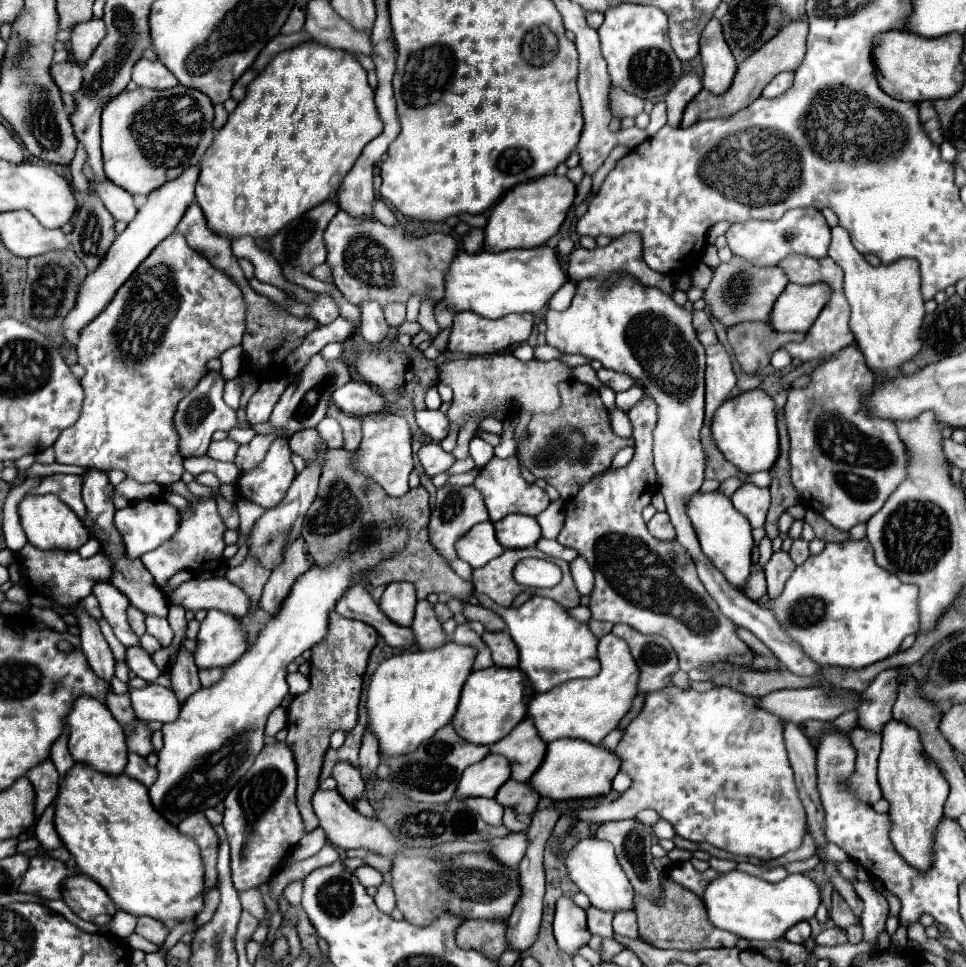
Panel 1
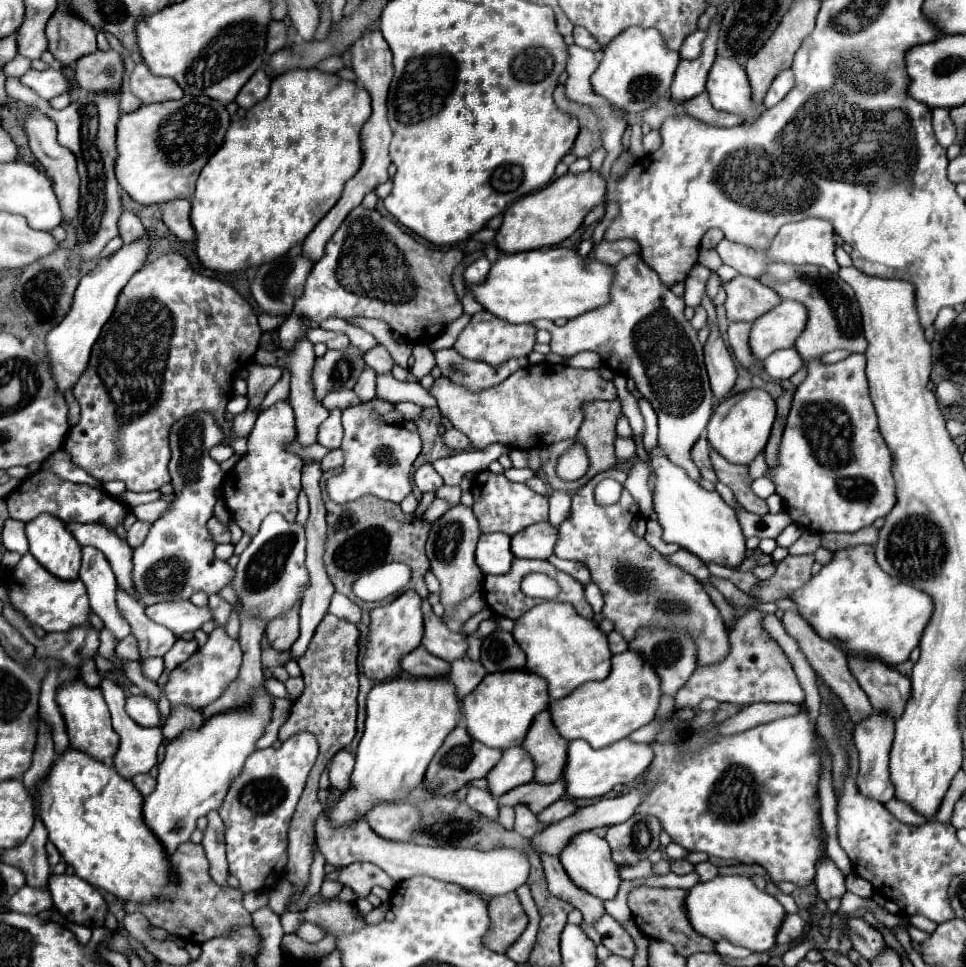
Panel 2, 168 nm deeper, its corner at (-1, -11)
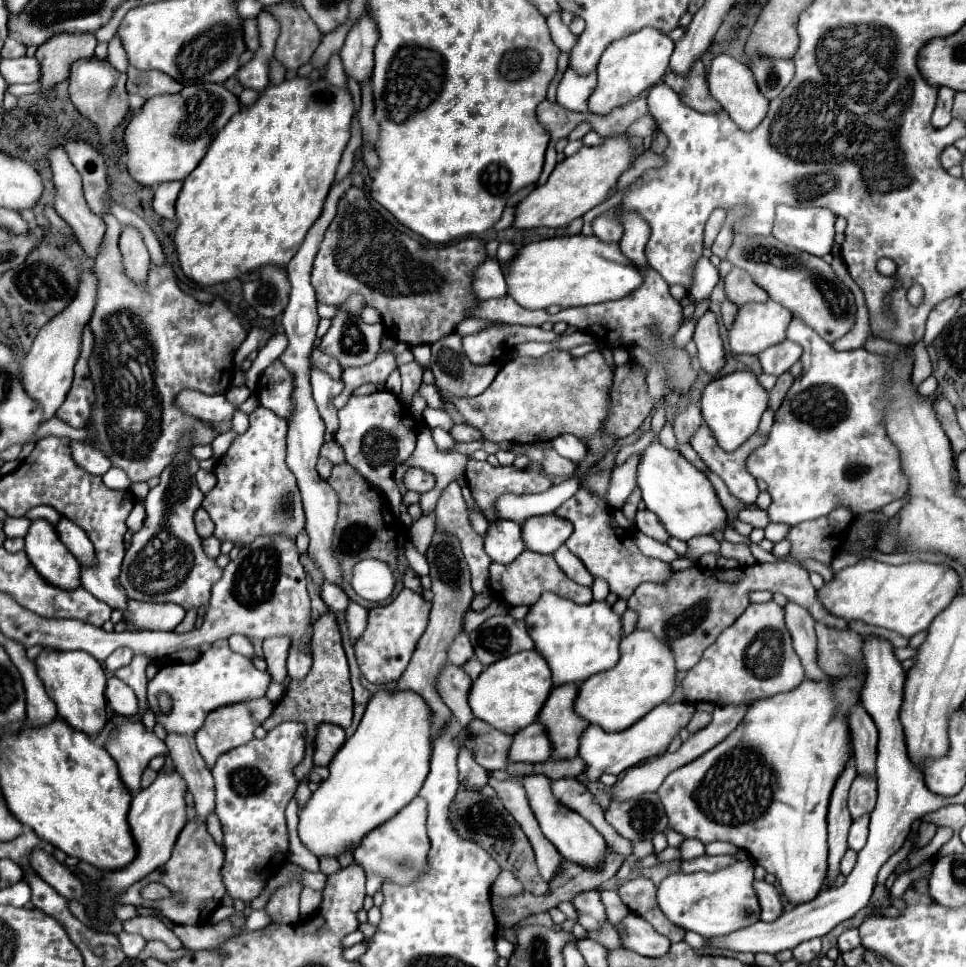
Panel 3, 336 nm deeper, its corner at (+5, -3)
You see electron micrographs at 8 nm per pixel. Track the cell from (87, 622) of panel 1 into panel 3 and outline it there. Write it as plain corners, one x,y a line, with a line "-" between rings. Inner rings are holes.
116,715
118,729
110,737
106,751
116,759
120,779
130,793
140,791
140,779
150,759
168,755
168,747
164,741
144,729
142,723
130,723
128,719

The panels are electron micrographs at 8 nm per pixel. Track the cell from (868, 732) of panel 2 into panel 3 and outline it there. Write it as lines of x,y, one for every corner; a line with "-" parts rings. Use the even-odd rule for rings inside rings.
856,777
850,787
850,797
848,797
848,809
850,809
852,819
872,813
874,805
876,805
876,781

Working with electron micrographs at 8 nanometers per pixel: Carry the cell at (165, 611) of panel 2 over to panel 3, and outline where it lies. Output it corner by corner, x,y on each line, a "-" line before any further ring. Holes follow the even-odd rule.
128,601
126,611
122,611
124,621
132,623
138,629
150,631
174,631
174,627
184,619
186,611
176,603
142,603
142,601

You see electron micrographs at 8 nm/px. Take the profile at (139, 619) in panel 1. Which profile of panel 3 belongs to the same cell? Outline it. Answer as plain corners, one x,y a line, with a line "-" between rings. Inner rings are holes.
118,649
118,651
114,651
114,653
104,661
104,667
106,667
110,673
114,673
114,671
118,671
120,667
128,665
128,663
132,661
132,657
134,657
134,653
132,653
130,649

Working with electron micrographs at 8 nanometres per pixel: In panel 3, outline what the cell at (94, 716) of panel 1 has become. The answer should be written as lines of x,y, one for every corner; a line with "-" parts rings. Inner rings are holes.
44,649
34,659
34,665
38,677
44,681
50,699
56,701
58,715
64,721
68,721
74,729
94,739
106,723
106,699
104,699
106,675
102,665
86,651
56,651
56,649

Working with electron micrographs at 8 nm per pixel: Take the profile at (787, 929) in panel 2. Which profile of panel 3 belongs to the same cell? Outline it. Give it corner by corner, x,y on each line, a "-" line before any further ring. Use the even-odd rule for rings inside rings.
754,881
754,891
760,901
760,919
762,921
774,921
782,913
782,901
780,893
774,885
766,881

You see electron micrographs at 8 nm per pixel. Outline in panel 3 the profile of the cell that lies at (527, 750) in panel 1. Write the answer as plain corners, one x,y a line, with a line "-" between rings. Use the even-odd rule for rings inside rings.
580,681
554,687
548,701
544,703
540,711
538,721
544,723
552,739
554,759
556,757
564,757
564,759
576,757
580,737
584,729
588,727
588,721
574,713
574,701
578,697
578,689
580,689

